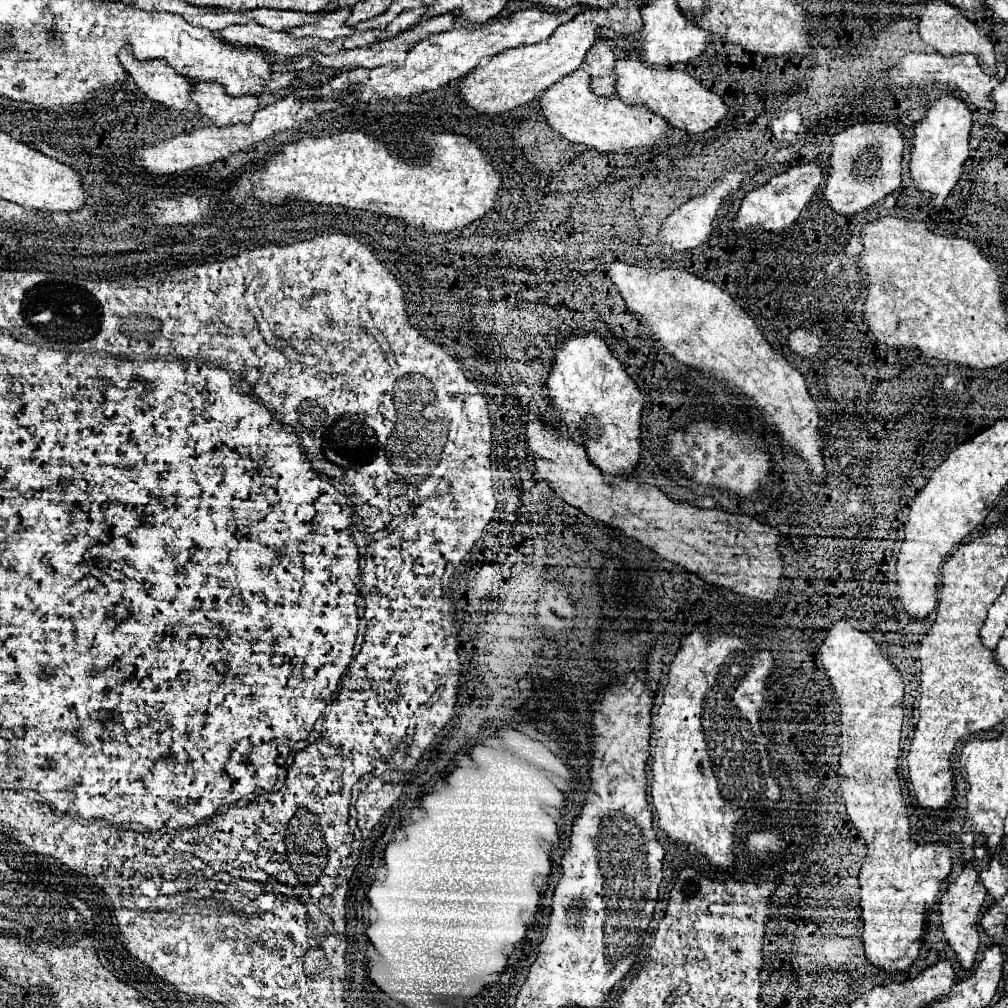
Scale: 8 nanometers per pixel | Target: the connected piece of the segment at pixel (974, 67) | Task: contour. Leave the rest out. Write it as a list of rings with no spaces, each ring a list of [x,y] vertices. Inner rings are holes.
[[[912,53],[912,55],[906,55],[900,65],[888,69],[888,75],[894,79],[894,83],[898,87],[904,87],[904,85],[928,85],[930,81],[932,83],[946,83],[946,85],[958,85],[958,95],[976,105],[978,109],[986,109],[986,111],[992,111],[994,109],[994,101],[990,99],[990,93],[1000,85],[1000,79],[998,77],[990,77],[986,75],[976,57],[974,55],[940,55],[940,53],[932,53],[932,55],[922,55],[922,53]]]

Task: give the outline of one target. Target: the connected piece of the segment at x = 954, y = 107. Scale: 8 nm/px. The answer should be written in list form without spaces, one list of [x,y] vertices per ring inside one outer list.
[[[942,95],[926,111],[924,119],[914,129],[914,151],[910,159],[910,175],[920,191],[930,193],[936,209],[942,207],[944,199],[962,175],[962,167],[968,159],[968,139],[972,133],[972,111],[958,95]]]

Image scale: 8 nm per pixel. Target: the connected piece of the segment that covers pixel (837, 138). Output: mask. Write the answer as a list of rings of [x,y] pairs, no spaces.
[[[860,123],[832,137],[832,153],[826,165],[828,177],[824,187],[824,199],[832,205],[832,209],[840,209],[842,213],[858,213],[900,187],[904,139],[894,141],[892,137],[886,137],[886,133],[900,131],[890,123]]]

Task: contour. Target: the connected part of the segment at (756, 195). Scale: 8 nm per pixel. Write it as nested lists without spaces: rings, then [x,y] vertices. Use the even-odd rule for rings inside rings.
[[[806,163],[806,165],[798,165],[788,169],[782,175],[772,177],[766,185],[754,189],[752,193],[748,193],[740,205],[740,211],[734,219],[734,227],[736,229],[748,229],[748,227],[762,227],[768,231],[782,231],[788,229],[792,225],[794,219],[800,217],[802,209],[810,203],[810,199],[814,197],[814,193],[820,187],[820,163]]]

